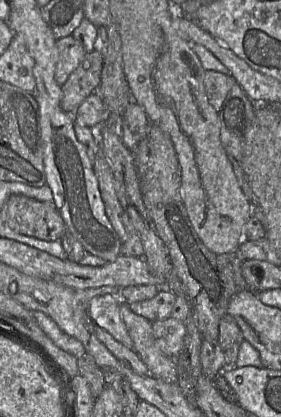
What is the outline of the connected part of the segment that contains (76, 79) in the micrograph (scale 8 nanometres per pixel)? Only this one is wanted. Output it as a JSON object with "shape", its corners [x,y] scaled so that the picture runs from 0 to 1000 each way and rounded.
{"shape":[[[356,118],[302,129],[221,206],[214,252],[224,266],[263,271],[324,223],[349,218],[363,156],[367,127]]]}

